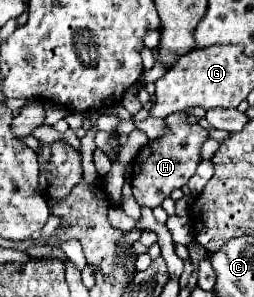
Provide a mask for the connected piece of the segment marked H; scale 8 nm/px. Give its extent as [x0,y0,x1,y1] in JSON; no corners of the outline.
[131,112,209,208]

